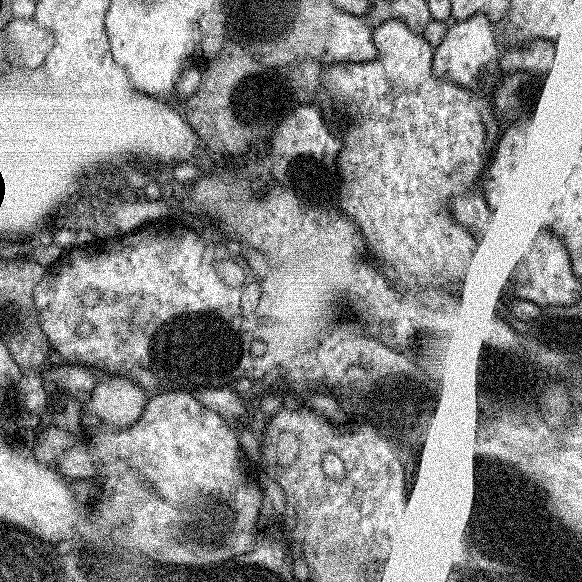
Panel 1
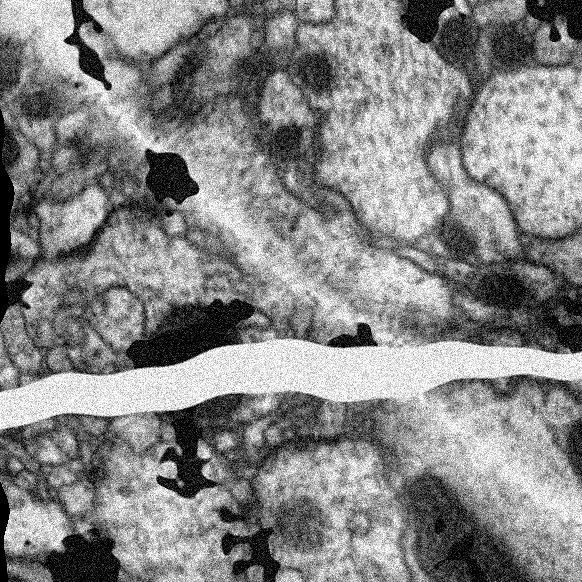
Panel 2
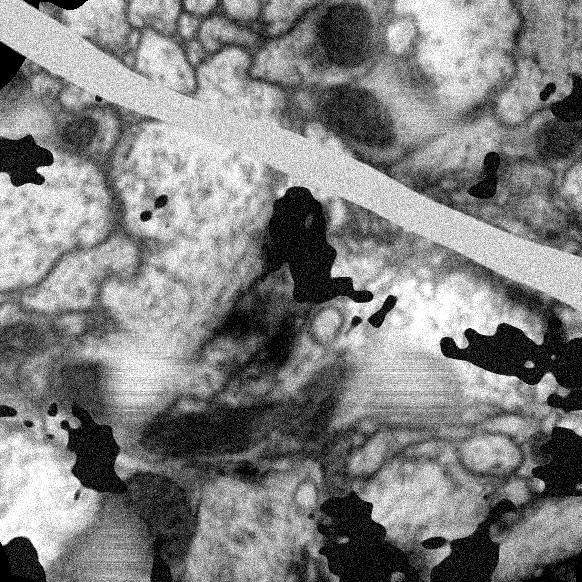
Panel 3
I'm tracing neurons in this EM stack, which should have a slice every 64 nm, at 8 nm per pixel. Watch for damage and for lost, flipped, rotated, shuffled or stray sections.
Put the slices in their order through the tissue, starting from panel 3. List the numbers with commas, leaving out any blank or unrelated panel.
3, 1, 2

